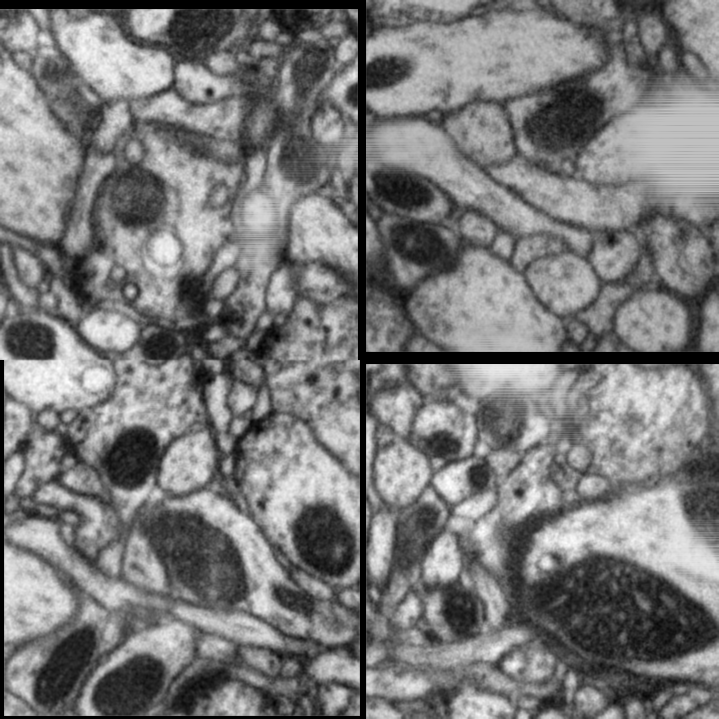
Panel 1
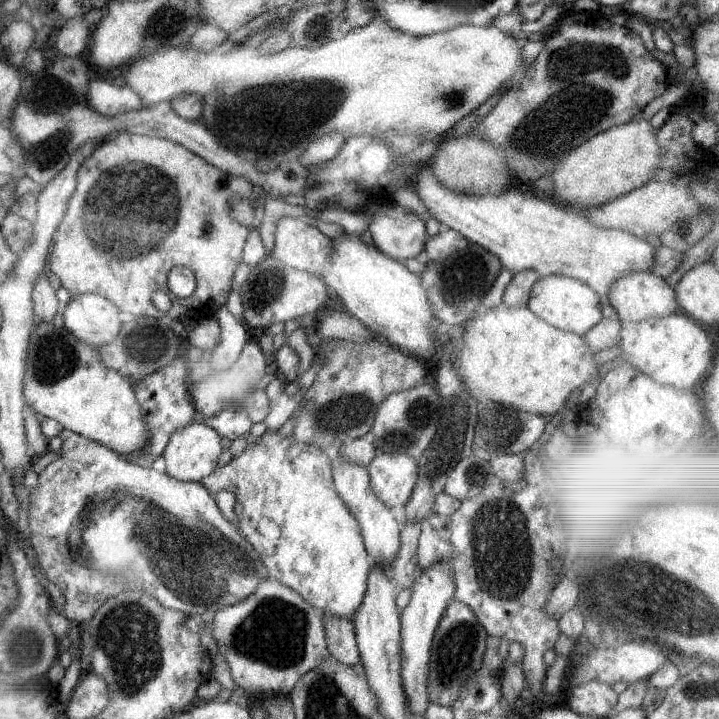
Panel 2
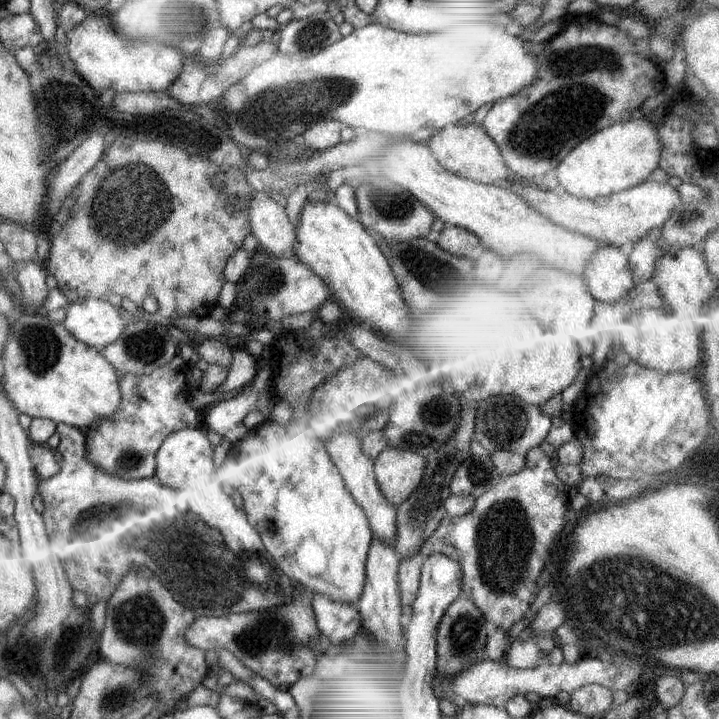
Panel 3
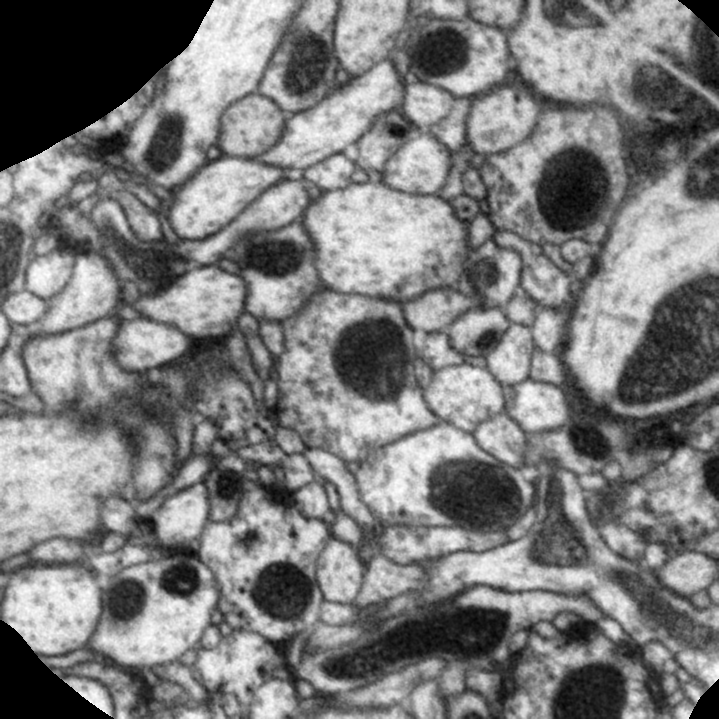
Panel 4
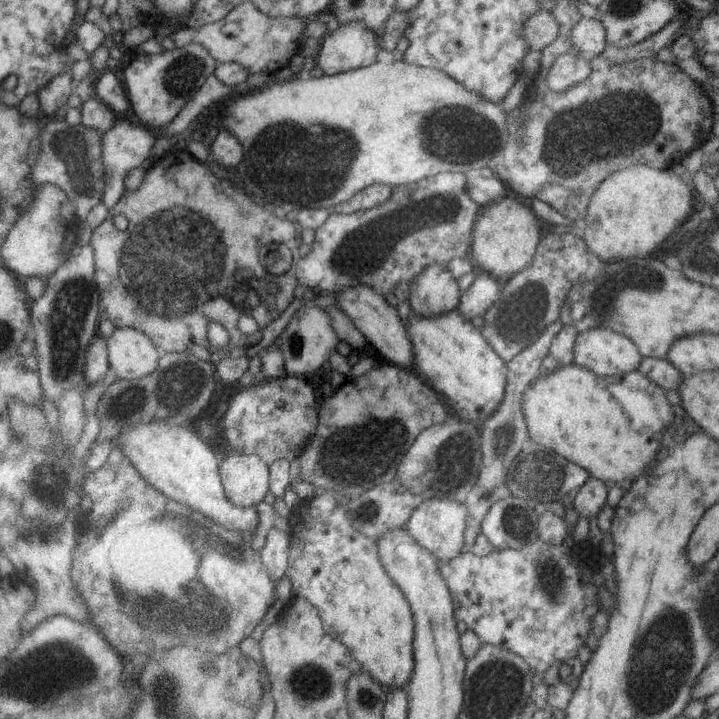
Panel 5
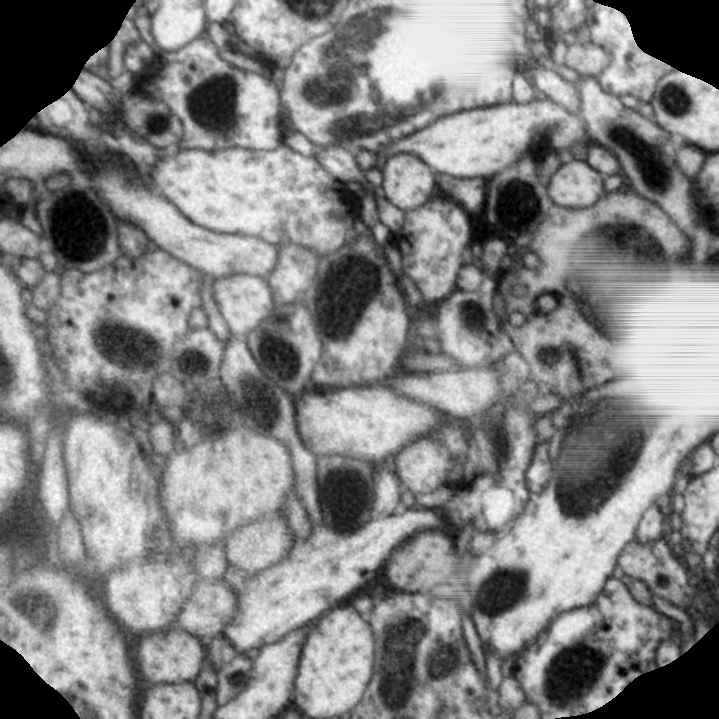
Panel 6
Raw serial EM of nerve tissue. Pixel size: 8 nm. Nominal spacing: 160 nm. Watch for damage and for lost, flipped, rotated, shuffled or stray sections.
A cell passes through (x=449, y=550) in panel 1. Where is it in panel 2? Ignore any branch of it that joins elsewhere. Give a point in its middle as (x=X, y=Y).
(x=433, y=591)

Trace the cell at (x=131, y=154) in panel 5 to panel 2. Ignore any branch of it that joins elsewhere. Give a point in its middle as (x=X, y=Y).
(x=106, y=99)

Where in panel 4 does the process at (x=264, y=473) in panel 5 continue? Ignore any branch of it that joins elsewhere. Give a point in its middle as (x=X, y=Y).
(x=340, y=568)

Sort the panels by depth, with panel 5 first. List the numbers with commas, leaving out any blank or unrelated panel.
5, 6, 2, 3, 1, 4

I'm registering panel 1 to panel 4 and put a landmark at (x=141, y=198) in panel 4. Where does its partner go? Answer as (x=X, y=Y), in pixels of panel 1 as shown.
(x=347, y=96)

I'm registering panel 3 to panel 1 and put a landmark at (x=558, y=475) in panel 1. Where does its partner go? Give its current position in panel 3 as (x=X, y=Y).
(x=557, y=469)

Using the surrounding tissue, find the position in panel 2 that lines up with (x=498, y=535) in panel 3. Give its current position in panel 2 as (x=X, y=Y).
(x=493, y=537)

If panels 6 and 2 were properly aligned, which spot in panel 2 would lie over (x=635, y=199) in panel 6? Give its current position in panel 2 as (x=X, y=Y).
(x=55, y=265)

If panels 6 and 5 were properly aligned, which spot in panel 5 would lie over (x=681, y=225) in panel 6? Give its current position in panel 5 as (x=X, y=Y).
(x=91, y=246)

